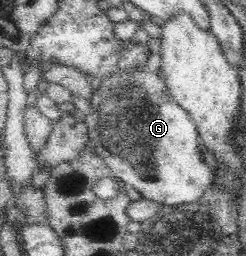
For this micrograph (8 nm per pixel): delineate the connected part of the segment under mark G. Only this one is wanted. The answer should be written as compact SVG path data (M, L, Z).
M150 53L138 65L115 70L107 77L98 77L98 88L90 92L90 112L85 121L92 148L102 156L112 176L140 193L146 200L160 206L192 204L202 198L211 185L213 172L202 159L202 140L198 140L197 124L171 100L165 79L162 79L161 55Z

